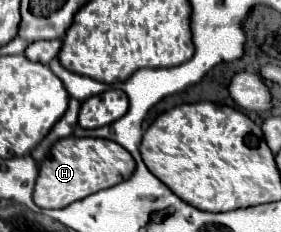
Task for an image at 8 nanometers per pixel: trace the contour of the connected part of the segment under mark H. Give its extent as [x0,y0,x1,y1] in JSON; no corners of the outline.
[34,136,136,208]

